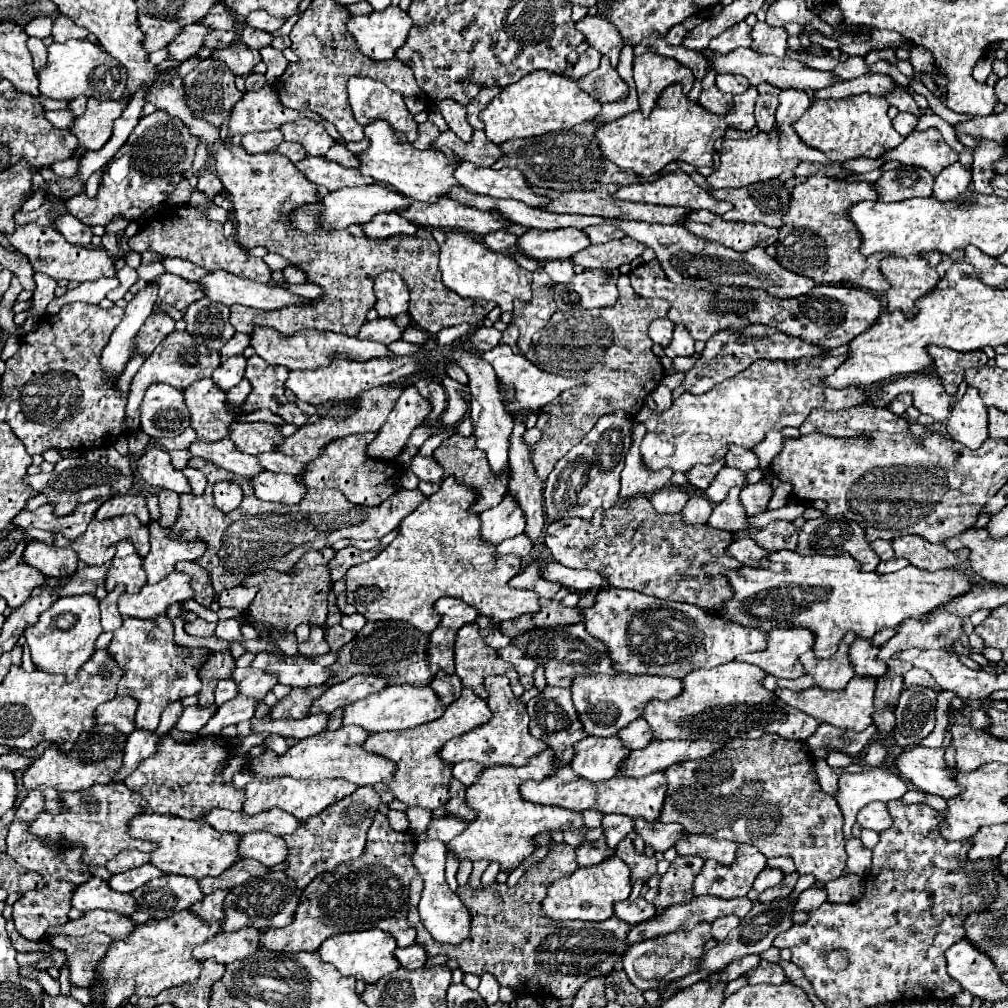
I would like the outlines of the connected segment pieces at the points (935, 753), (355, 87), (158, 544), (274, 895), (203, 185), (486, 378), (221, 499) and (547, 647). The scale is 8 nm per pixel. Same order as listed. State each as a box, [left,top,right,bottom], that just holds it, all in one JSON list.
[[895,747,961,799],[347,77,419,143],[143,521,205,585],[223,871,301,931],[197,171,223,199],[451,349,513,477],[213,481,243,513],[511,623,613,687]]

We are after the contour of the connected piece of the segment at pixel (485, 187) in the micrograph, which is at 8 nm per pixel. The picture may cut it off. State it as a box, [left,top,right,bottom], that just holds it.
[455,161,549,207]

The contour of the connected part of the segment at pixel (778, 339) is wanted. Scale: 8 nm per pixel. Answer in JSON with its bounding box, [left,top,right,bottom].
[681,325,823,395]

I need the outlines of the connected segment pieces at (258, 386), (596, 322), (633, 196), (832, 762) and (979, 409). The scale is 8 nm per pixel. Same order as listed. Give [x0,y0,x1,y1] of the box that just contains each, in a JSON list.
[[241,355,309,425],[525,275,669,481],[615,169,733,215],[827,751,853,767],[947,387,987,449]]

